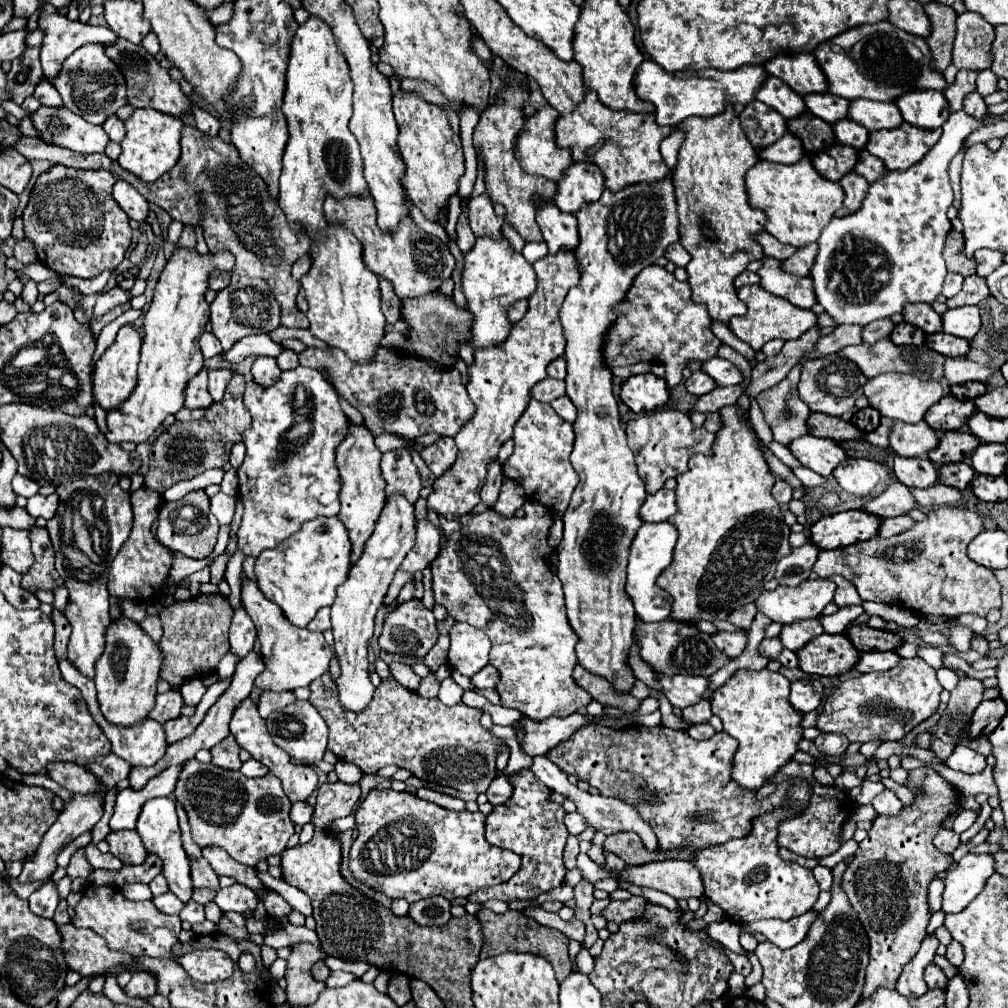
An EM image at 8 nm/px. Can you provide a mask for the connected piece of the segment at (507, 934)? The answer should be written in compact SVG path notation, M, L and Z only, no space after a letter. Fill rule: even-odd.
M480 909L476 913L482 929L482 951L480 957L492 957L504 951L516 951L516 953L534 953L544 957L556 971L558 983L562 983L570 975L570 959L568 959L568 939L556 931L538 925L536 921L524 917L522 913L506 911L506 913L494 913L488 909Z

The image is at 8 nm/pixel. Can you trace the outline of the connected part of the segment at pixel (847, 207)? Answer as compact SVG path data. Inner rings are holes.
M854 171L846 173L846 175L840 179L840 185L842 185L846 197L844 197L842 209L838 209L838 211L834 213L834 217L844 217L844 215L854 213L854 211L858 209L858 205L862 203L864 193L866 193L866 189L868 189L868 181L864 181L864 177L860 177L860 175L854 173Z

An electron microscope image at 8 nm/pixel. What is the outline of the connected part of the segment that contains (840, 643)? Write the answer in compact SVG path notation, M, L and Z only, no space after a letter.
M822 633L814 637L804 647L796 651L798 667L808 675L822 675L822 677L838 677L848 673L852 665L858 661L856 647L848 641L848 637L828 635Z

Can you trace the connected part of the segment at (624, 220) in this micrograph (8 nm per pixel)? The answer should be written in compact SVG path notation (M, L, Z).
M666 177L658 183L630 185L620 193L612 193L604 189L602 197L594 203L582 205L576 213L578 219L578 235L580 245L576 247L576 257L582 265L582 279L578 287L572 287L566 295L566 301L560 309L560 321L566 335L566 395L578 409L578 417L574 421L576 443L572 451L572 465L580 475L580 483L574 489L570 499L570 507L566 509L564 521L564 537L558 545L558 579L562 581L564 601L566 601L566 617L574 633L578 635L576 657L578 663L590 673L606 679L612 689L618 693L630 693L636 677L628 667L628 655L632 647L632 631L636 625L636 615L632 601L624 593L626 583L626 565L632 537L636 535L640 523L638 509L646 501L646 489L636 473L634 453L626 443L626 433L618 415L618 401L612 393L612 373L602 363L602 341L608 325L616 319L616 305L622 303L628 285L632 285L634 277L658 257L664 255L664 249L676 243L678 237L678 213L676 213L676 197L672 177Z

